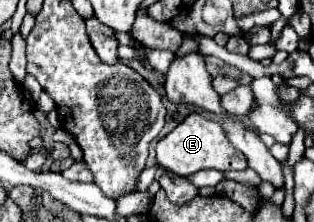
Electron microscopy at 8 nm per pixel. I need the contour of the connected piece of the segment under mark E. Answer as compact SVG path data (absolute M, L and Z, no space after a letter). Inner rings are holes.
M190 113L182 123L176 125L174 131L170 131L166 137L162 137L156 143L156 161L164 169L182 177L192 175L200 169L220 169L220 171L246 169L246 157L238 149L232 147L222 127L200 113Z

